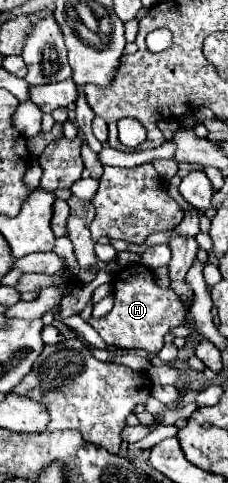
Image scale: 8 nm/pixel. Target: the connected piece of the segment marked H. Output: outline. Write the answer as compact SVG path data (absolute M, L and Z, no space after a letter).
M140 263L122 269L116 277L116 299L114 307L102 319L90 319L88 323L96 327L100 337L118 349L144 349L148 353L158 353L164 345L164 335L170 329L186 321L186 307L180 303L172 289L162 289L156 285L152 271Z

